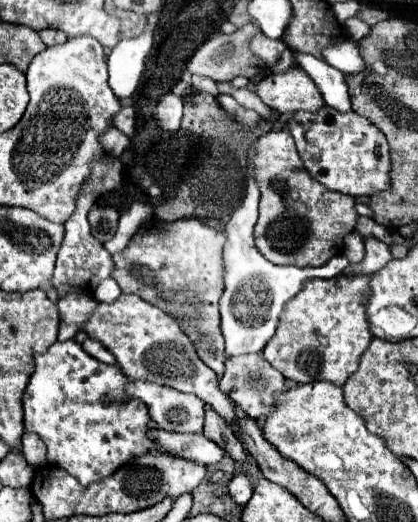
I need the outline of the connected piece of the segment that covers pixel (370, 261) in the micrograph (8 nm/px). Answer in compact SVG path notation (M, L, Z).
M366 239L366 257L362 263L350 265L344 273L346 275L372 275L380 271L392 259L390 247L378 239Z

